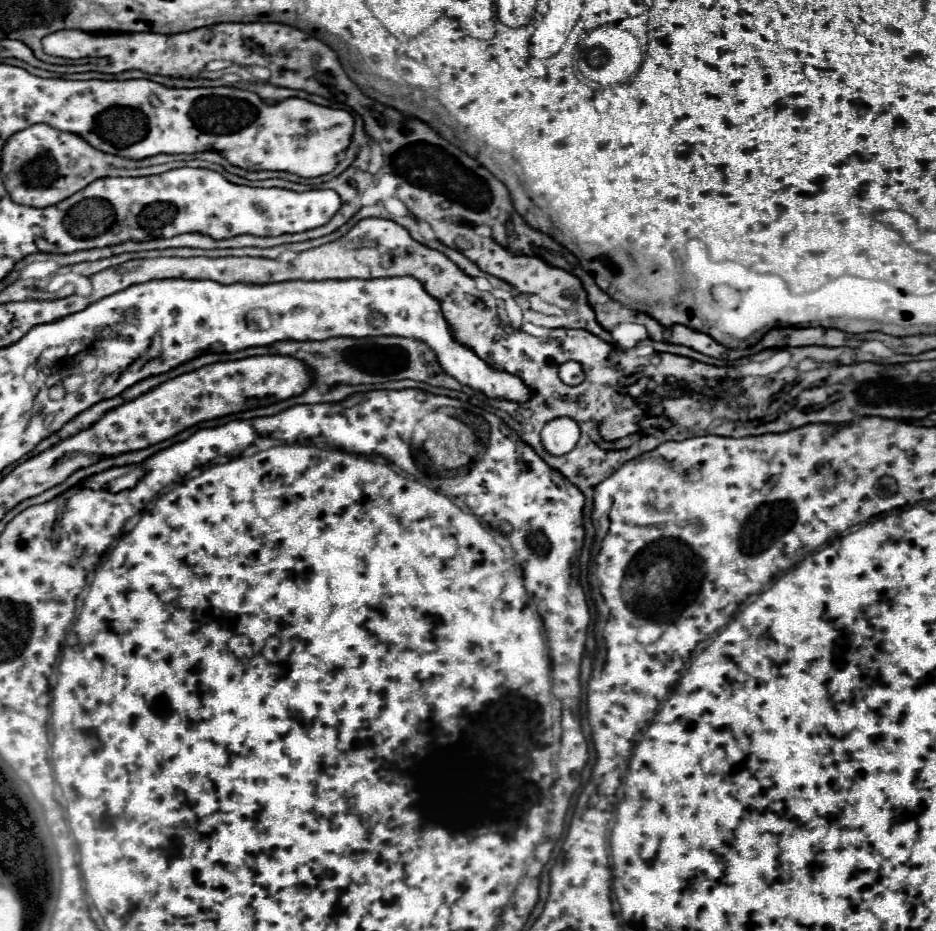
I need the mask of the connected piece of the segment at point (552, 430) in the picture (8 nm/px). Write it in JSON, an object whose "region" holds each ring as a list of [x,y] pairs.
{"region":[[[554,418],[542,428],[542,444],[554,456],[570,452],[580,438],[580,428],[576,420]]]}

